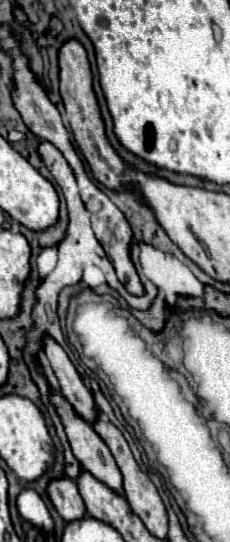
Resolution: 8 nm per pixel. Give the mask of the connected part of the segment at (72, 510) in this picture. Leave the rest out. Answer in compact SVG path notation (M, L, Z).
M69 477L65 479L57 479L57 481L51 481L49 483L49 497L57 509L57 513L67 521L77 521L77 519L83 519L87 515L85 511L85 503L77 491L77 485L75 481L71 481Z

